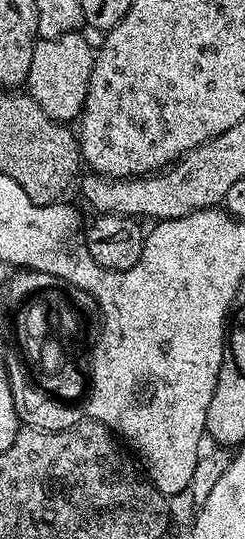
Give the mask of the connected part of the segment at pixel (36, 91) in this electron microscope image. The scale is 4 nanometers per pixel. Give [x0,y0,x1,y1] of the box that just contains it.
[27,33,94,124]

